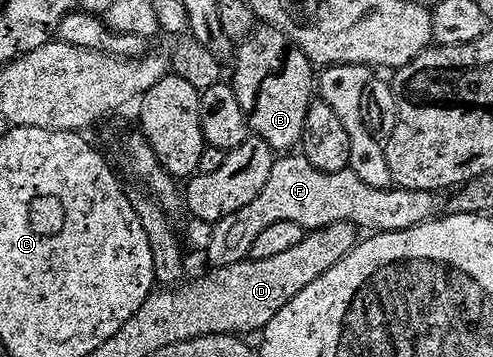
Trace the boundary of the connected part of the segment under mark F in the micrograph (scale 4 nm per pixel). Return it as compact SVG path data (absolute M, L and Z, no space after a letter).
M282 155L275 160L272 175L268 175L268 183L264 183L264 191L260 191L248 207L236 211L236 215L213 222L211 229L214 230L210 233L206 253L210 256L211 266L220 269L240 263L249 258L252 243L256 243L258 236L276 223L300 223L300 227L307 231L323 229L332 223L348 223L362 231L370 229L366 231L371 234L408 231L425 221L435 220L439 216L438 208L441 205L443 208L442 199L439 194L428 191L368 187L364 179L349 169L325 173L316 171L304 156Z

